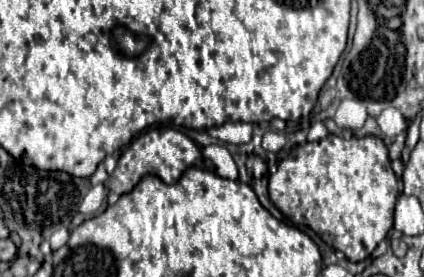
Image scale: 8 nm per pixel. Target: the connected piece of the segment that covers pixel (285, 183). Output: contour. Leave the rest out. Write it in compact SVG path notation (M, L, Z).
M328 135L322 141L298 145L286 159L278 163L278 171L270 175L270 201L296 225L308 223L334 249L342 251L350 261L364 261L374 247L388 235L394 219L394 205L400 197L398 179L390 169L388 149L380 137L352 137L344 139Z

